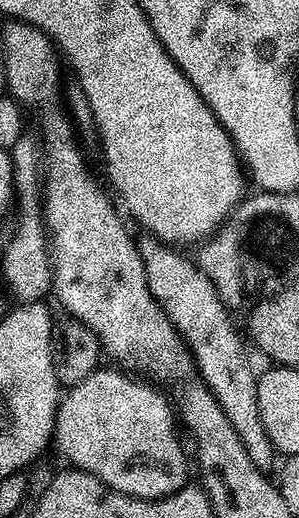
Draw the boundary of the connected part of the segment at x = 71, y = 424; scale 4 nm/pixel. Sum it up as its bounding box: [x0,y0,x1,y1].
[54,367,189,499]

